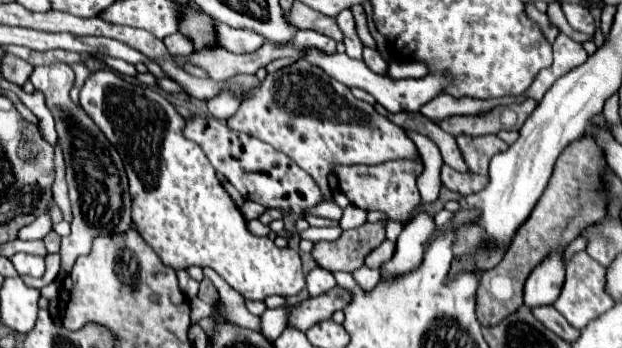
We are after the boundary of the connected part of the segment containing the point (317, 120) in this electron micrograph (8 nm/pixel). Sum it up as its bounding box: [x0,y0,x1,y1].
[228,59,418,201]

